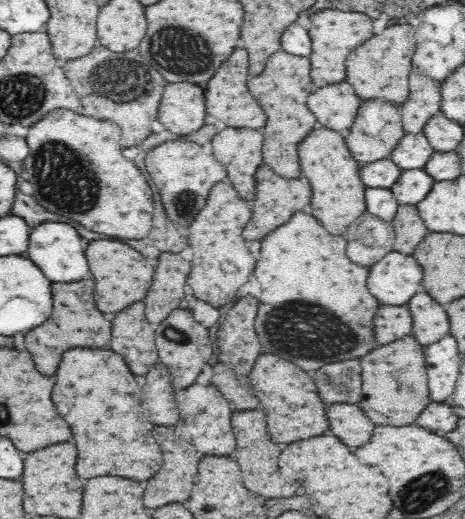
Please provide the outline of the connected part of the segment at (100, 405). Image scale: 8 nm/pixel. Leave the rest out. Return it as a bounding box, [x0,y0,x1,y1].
[54,349,162,481]

